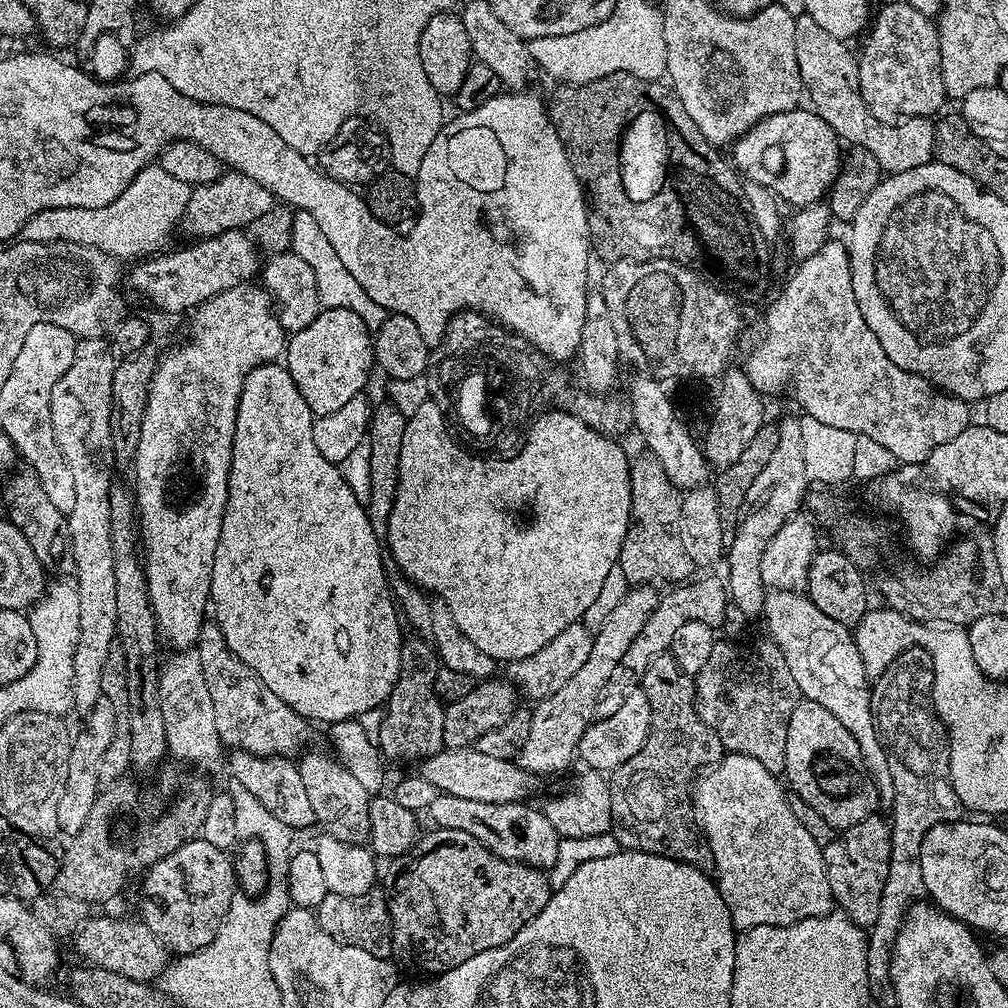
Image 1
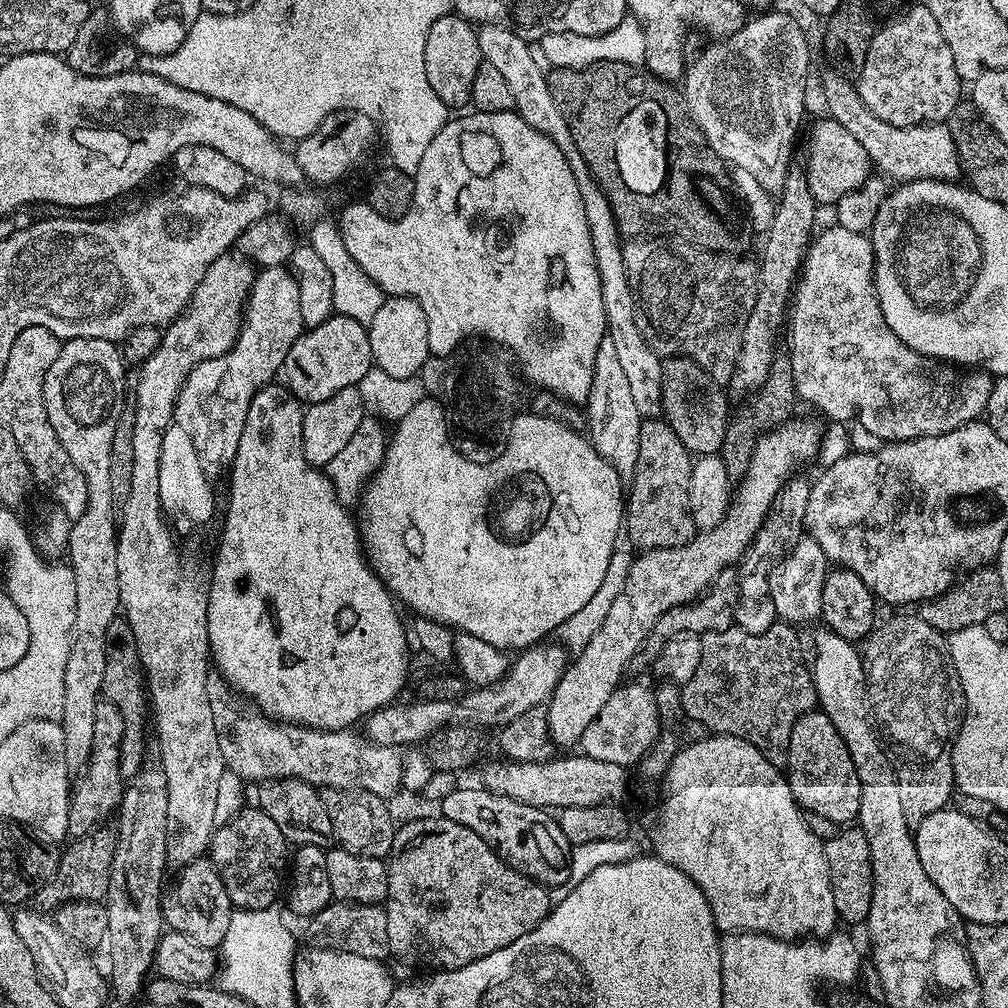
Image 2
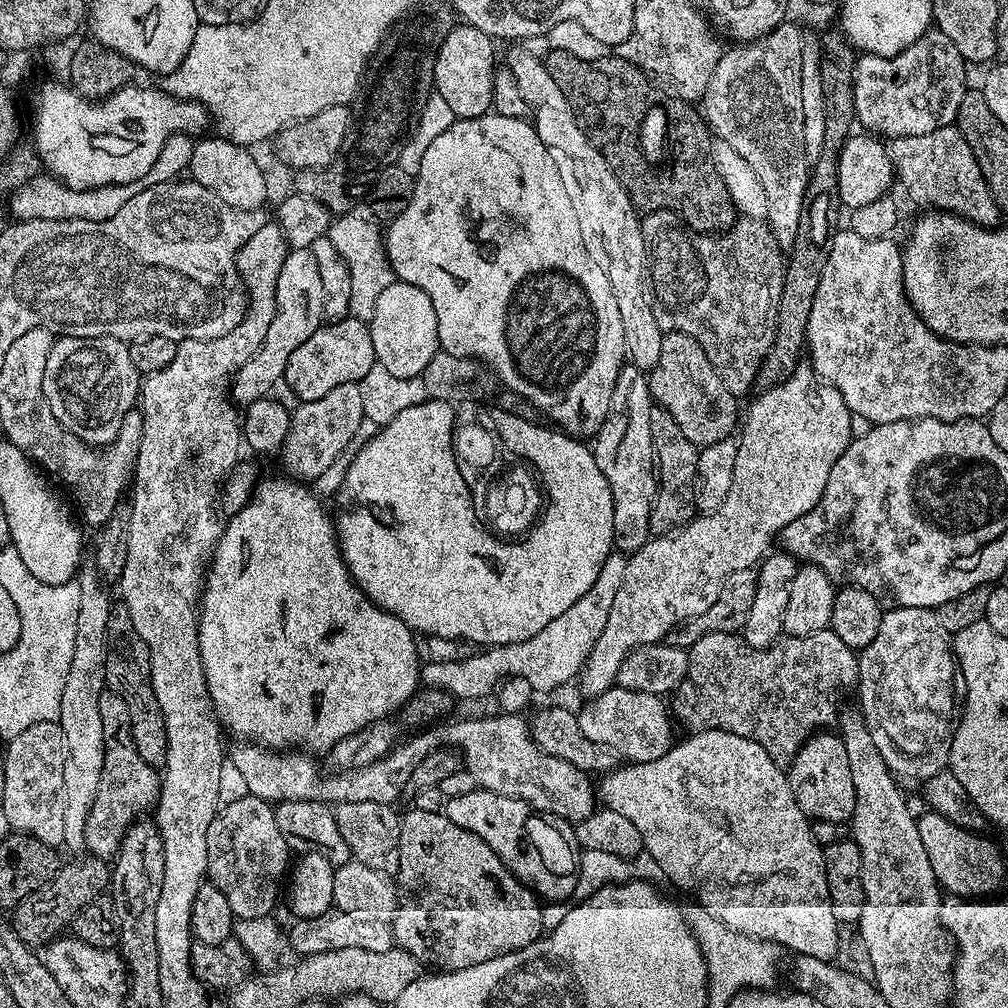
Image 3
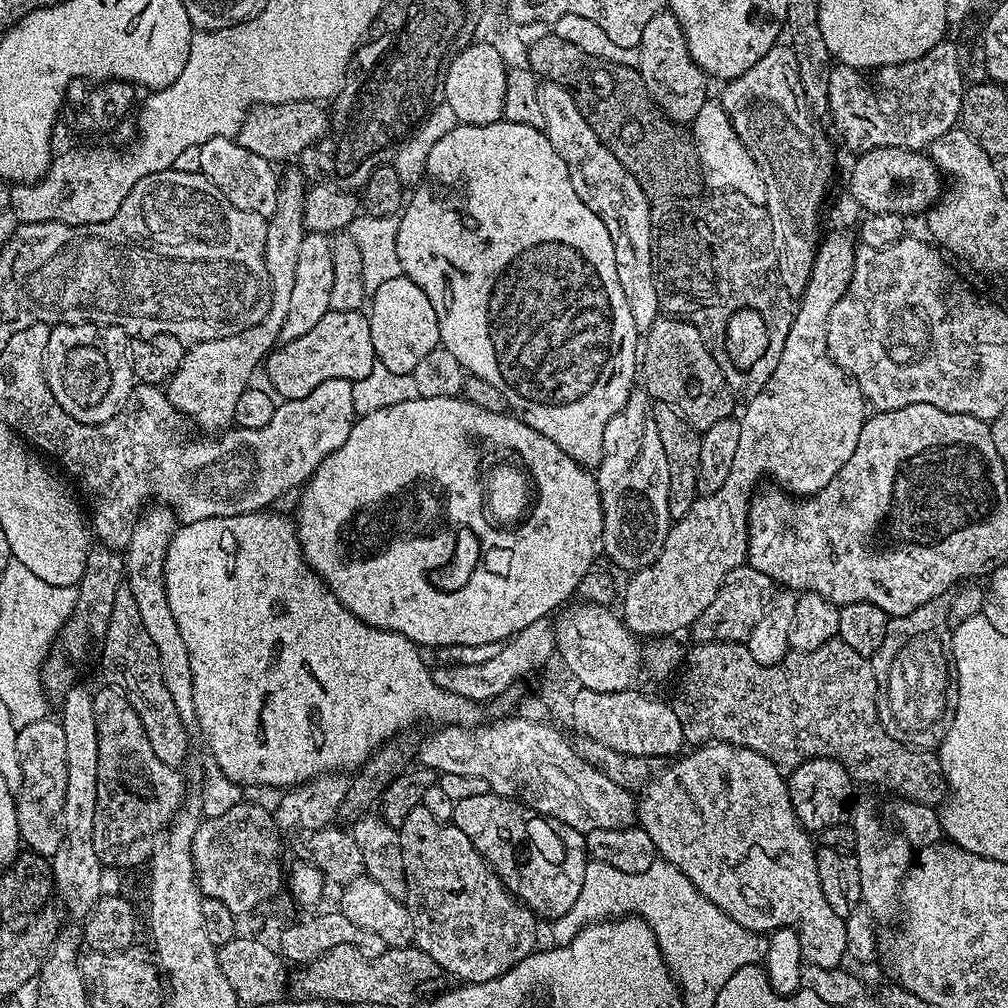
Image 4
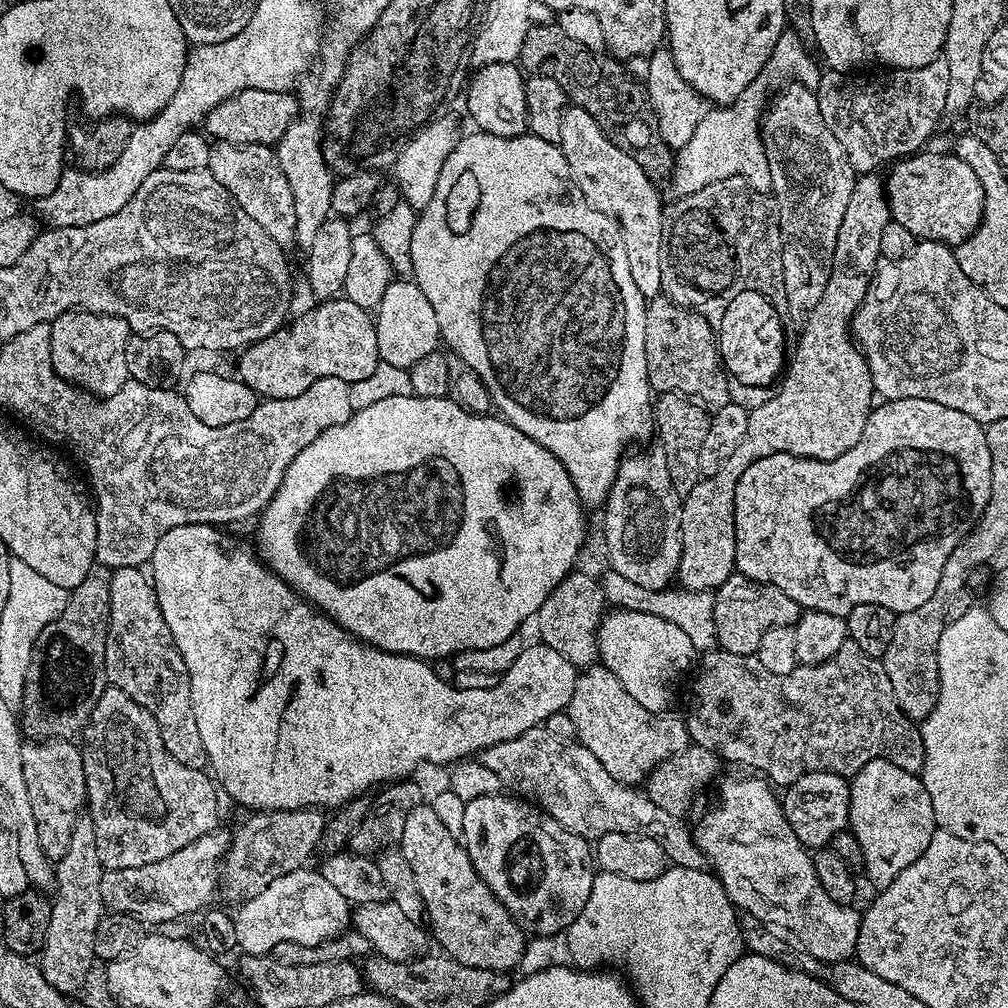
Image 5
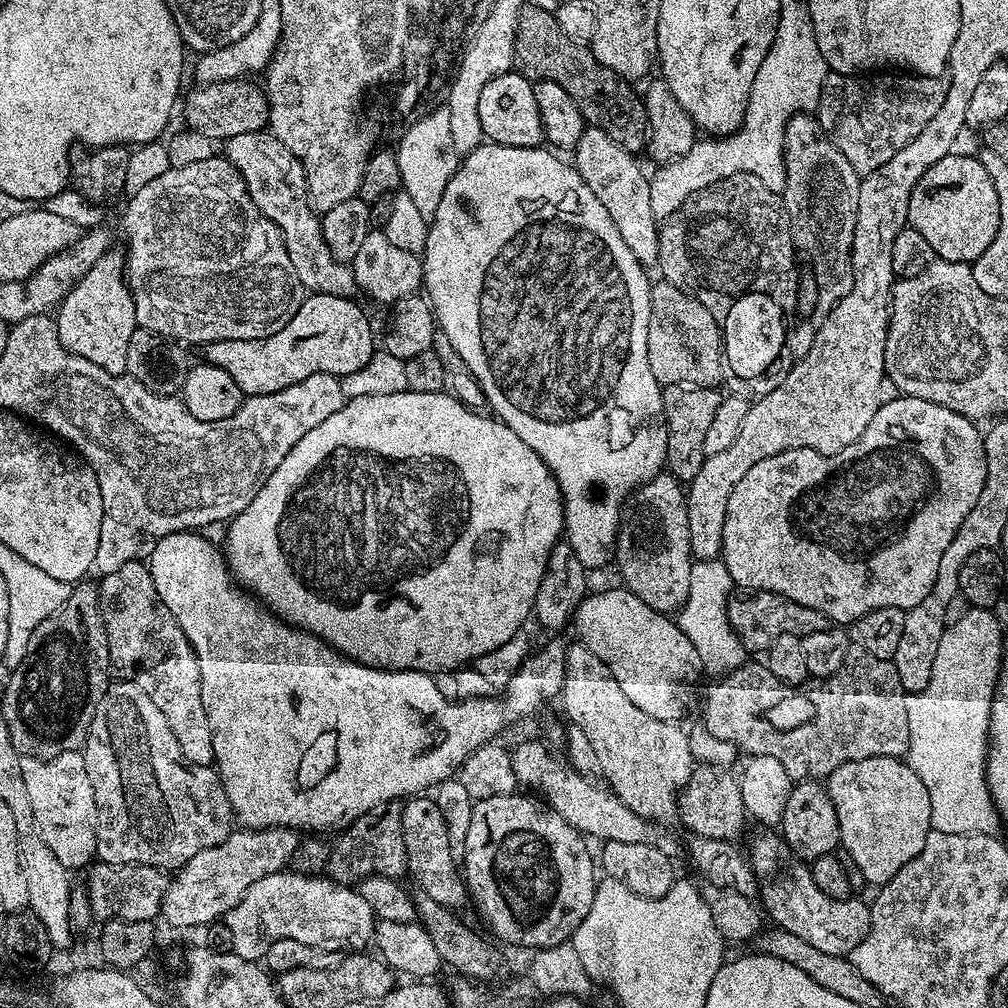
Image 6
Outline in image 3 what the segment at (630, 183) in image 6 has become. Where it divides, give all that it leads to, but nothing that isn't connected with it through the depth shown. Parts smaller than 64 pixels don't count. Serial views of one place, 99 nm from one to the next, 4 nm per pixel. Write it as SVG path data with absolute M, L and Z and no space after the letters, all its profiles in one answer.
M521 50L516 54L510 61L510 67L514 78L518 78L518 90L522 90L522 98L526 98L528 103L530 123L538 138L542 138L546 150L550 150L550 158L554 158L558 174L562 174L562 184L566 186L566 194L570 194L570 202L574 202L574 214L578 214L580 227L589 233L596 232L600 239L610 286L614 290L614 302L618 302L618 312L622 317L625 353L637 368L650 370L661 354L664 331L656 314L648 310L646 240L644 244L644 232L636 217L638 209L606 158L586 138L570 102L566 102L566 94L562 94L562 90L558 90L558 82L550 78L550 70L546 70L543 59L531 57Z

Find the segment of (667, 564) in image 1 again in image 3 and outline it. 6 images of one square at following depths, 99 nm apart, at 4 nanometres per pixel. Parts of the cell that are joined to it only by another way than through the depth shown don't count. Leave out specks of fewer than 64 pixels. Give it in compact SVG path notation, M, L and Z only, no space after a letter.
M654 406L650 410L650 438L656 451L656 497L652 503L650 526L656 534L675 534L688 524L698 512L696 506L696 471L700 457L697 446L682 434L678 422L670 418L665 408Z

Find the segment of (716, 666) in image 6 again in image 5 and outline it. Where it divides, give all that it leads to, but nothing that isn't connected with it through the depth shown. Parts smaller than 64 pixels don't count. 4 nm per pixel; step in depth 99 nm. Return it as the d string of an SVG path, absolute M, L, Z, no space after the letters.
M606 568L601 576L598 576L597 584L609 607L652 614L676 624L691 639L697 653L703 654L715 647L716 631L713 614L715 595L711 591L690 591L681 588L646 590L644 586L635 585L630 578L623 577L611 568Z

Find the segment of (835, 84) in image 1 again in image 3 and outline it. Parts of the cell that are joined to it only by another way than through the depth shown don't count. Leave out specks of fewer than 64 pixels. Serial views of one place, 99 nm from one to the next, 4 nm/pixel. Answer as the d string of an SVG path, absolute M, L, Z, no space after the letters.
M939 128L930 134L898 136L887 145L898 184L908 191L916 204L936 210L955 212L970 222L990 228L1001 223L1002 213L992 197L990 186L974 158L974 150L962 138L959 128Z

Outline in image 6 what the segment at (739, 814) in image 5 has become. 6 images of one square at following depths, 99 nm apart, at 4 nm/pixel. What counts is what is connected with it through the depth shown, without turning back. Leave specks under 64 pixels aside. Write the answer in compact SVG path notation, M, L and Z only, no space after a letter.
M783 836L758 837L752 844L750 867L756 876L759 903L775 927L790 930L790 934L798 934L810 946L835 956L848 957L854 946L866 938L872 925L869 905L860 898L835 900L830 894L822 894L814 886L811 867L793 854Z

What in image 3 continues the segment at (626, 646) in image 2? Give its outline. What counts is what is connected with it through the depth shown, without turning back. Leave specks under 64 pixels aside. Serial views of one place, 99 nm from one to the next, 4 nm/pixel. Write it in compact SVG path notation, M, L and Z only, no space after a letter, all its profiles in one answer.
M797 366L784 380L773 384L772 387L765 387L760 393L762 393L761 396L749 406L748 417L745 420L743 417L742 427L739 429L739 432L741 431L740 436L738 432L736 457L734 458L734 482L730 482L730 494L726 494L726 502L722 502L722 506L718 506L718 510L697 515L675 534L653 535L638 551L631 553L627 557L622 584L618 589L618 594L615 595L614 604L610 609L610 616L606 621L605 629L602 630L598 640L593 643L588 658L578 675L578 683L580 682L580 688L586 694L585 697L600 696L607 688L613 687L616 684L616 675L622 666L622 662L635 648L643 644L659 644L667 637L664 635L671 628L672 631L679 629L681 624L686 624L689 620L694 620L697 616L706 614L710 610L710 606L714 606L718 602L724 581L736 572L741 572L747 568L755 569L769 551L768 543L779 535L781 529L785 528L790 522L794 522L794 518L802 518L802 514L814 510L814 506L822 498L822 494L826 490L826 482L830 482L830 470L834 470L834 462L838 462L838 458L842 458L846 446L854 438L854 431L852 432L854 417L852 411L846 406L842 394L838 394L838 390L833 384L821 382L816 373L808 366Z

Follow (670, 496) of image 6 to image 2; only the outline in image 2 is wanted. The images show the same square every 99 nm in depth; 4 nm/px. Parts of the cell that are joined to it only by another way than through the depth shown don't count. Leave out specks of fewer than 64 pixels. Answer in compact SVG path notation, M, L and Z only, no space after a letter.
M609 338L600 344L600 349L592 371L592 389L590 390L590 420L586 424L586 432L592 445L614 466L621 477L631 477L636 471L638 462L638 442L642 417L634 406L633 395L630 394L629 379L618 362L614 342Z

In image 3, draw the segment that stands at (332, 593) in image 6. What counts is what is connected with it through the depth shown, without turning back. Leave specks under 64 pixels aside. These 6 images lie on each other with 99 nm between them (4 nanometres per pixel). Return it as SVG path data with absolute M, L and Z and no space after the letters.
M429 398L418 406L410 406L410 410L402 410L398 418L373 431L376 433L357 450L336 492L334 523L340 553L352 580L368 595L368 599L406 622L413 633L441 636L447 640L467 640L477 646L522 642L582 598L598 578L607 556L614 551L614 500L610 494L610 482L606 482L606 474L598 470L596 456L587 443L577 437L556 436L554 430L544 430L542 424L534 420L508 420L508 416L504 416L504 420L496 420L504 435L504 444L516 452L516 460L520 460L520 464L532 464L532 468L536 468L536 476L532 476L536 484L532 484L532 496L520 496L520 500L500 500L500 508L496 508L496 496L492 496L492 500L488 500L488 512L472 512L472 496L468 496L468 488L460 484L460 476L456 476L456 468L452 468L452 452L448 452L448 403Z

